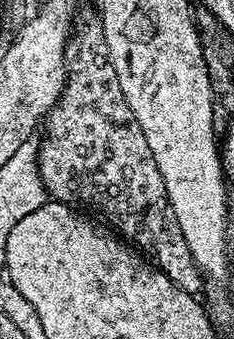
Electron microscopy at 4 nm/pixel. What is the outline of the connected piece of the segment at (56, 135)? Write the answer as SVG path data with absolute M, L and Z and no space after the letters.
M92 16L85 22L75 23L66 51L64 90L46 117L47 126L48 131L40 142L36 163L49 199L53 202L67 202L73 208L93 206L117 226L115 229L133 247L143 251L156 269L174 280L178 288L189 292L199 291L200 282L202 283L200 269L192 258L190 248L186 248L186 240L168 203L166 188L162 184L162 172L158 172L158 164L154 164L154 152L150 152L150 144L146 144L146 136L142 136L142 128L138 120L134 120L134 112L130 112L126 96L122 96L114 64L108 61L108 49L99 17Z

